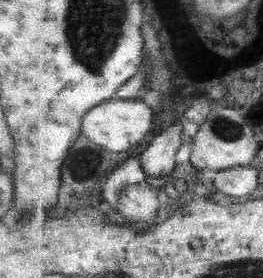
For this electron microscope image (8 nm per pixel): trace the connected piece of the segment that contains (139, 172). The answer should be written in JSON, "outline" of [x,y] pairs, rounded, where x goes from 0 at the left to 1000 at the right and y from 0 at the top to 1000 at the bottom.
{"outline":[[[525,561],[483,572],[411,629],[392,676],[388,712],[407,734],[449,755],[445,734],[460,716],[464,687],[498,662],[548,655],[559,622],[536,597],[540,572]]]}

